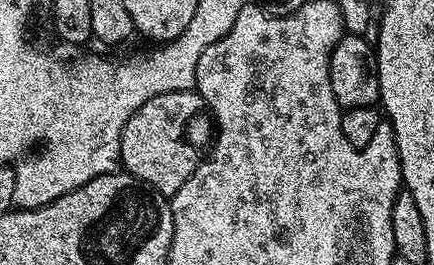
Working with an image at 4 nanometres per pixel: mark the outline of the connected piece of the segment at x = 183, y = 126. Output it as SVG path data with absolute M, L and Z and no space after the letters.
M188 89L155 95L155 99L143 103L143 107L139 107L139 111L135 111L131 119L127 119L121 132L121 163L124 172L136 177L142 185L161 194L162 197L172 198L173 193L179 191L179 187L183 187L187 179L191 179L191 175L197 170L199 164L197 149L189 142L189 137L185 132L189 129L189 120L196 115L197 108L202 108L202 105L200 93Z

